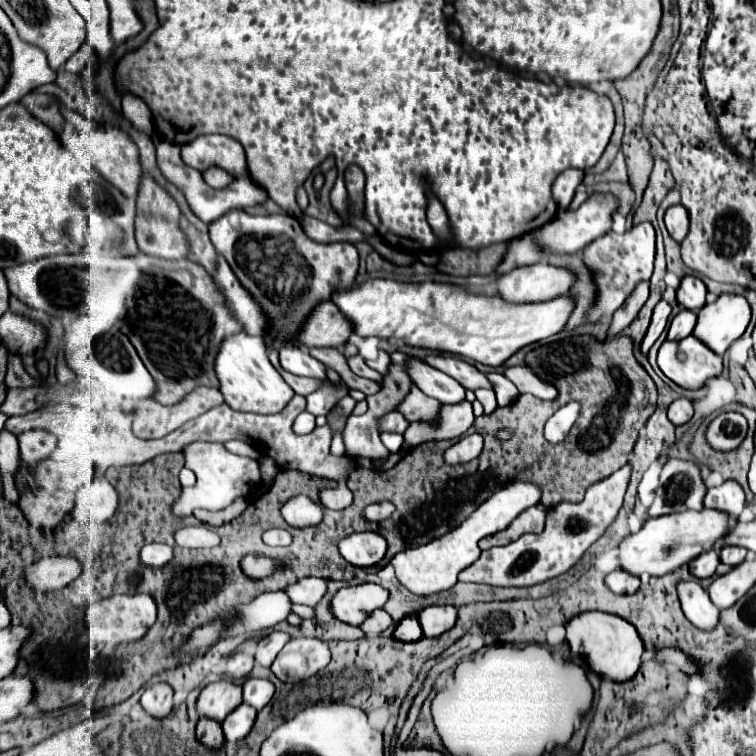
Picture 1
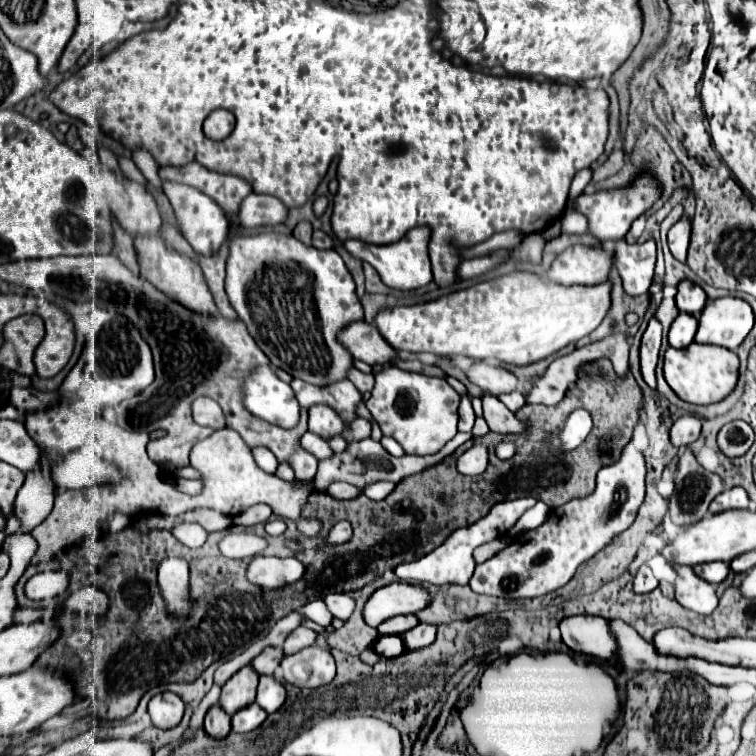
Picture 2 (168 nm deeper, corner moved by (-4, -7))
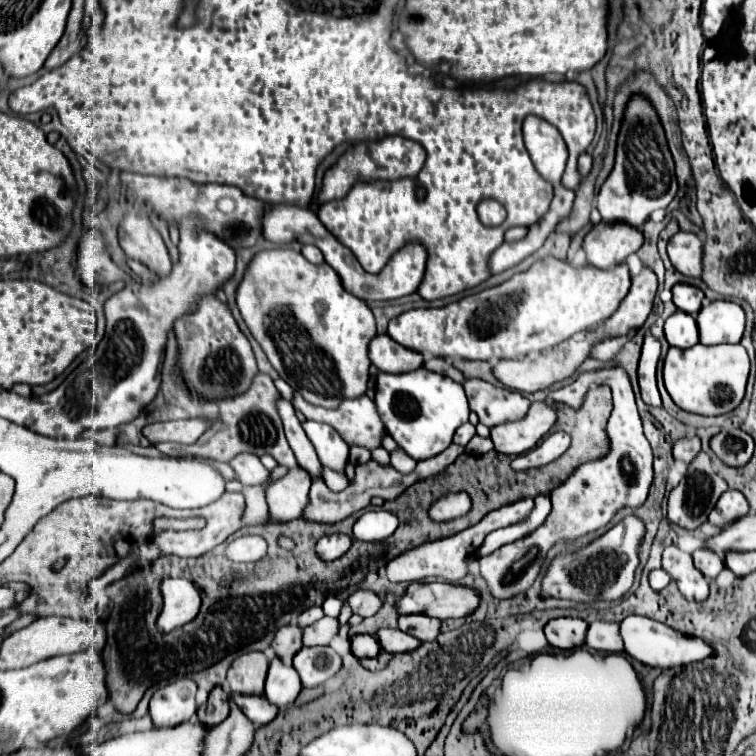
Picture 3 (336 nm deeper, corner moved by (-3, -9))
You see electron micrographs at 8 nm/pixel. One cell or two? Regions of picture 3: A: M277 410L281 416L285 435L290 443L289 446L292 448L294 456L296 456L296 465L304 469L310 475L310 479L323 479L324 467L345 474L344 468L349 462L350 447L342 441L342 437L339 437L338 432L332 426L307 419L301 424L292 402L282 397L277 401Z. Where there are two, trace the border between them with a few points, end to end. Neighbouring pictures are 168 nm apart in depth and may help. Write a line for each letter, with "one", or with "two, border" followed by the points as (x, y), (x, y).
A: two, border (301, 424), (303, 432), (313, 445), (318, 461), (323, 467)

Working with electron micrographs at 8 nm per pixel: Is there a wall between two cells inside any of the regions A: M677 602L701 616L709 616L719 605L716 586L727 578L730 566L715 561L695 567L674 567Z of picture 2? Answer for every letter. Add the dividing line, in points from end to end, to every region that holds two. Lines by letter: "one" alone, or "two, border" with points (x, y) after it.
A: two, border (693, 567), (692, 570), (696, 575), (715, 586)

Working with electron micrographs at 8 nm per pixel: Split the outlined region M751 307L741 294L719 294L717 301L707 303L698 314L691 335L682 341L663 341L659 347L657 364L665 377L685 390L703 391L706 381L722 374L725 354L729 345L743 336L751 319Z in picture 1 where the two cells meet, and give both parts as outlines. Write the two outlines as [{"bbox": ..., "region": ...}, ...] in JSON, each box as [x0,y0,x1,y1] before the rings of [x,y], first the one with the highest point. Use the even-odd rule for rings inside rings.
[{"bbox":[692,294,751,357],"region":[[[719,294],[717,301],[707,303],[698,314],[692,334],[725,357],[729,345],[743,336],[751,319],[751,307],[741,294]]]},{"bbox":[658,334,726,391],"region":[[[693,334],[682,341],[663,341],[658,351],[659,369],[685,390],[703,391],[707,380],[722,374],[726,361]]]}]

